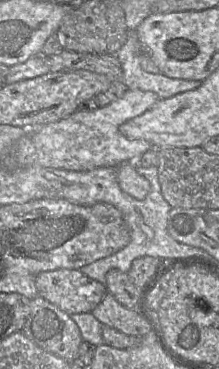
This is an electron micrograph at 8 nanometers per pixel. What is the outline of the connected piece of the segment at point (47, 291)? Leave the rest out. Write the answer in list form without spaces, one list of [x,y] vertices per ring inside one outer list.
[[[57,269],[35,277],[38,295],[68,315],[91,313],[106,295],[106,287],[79,269]]]

